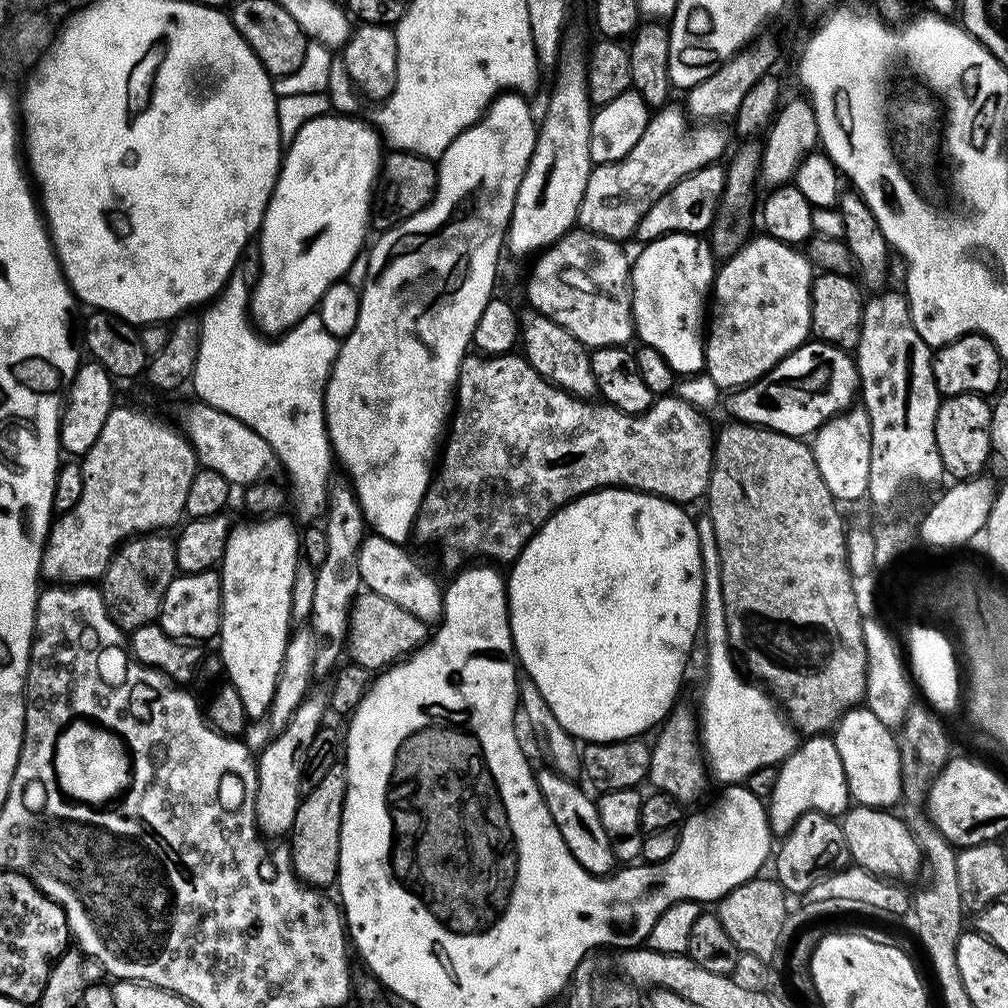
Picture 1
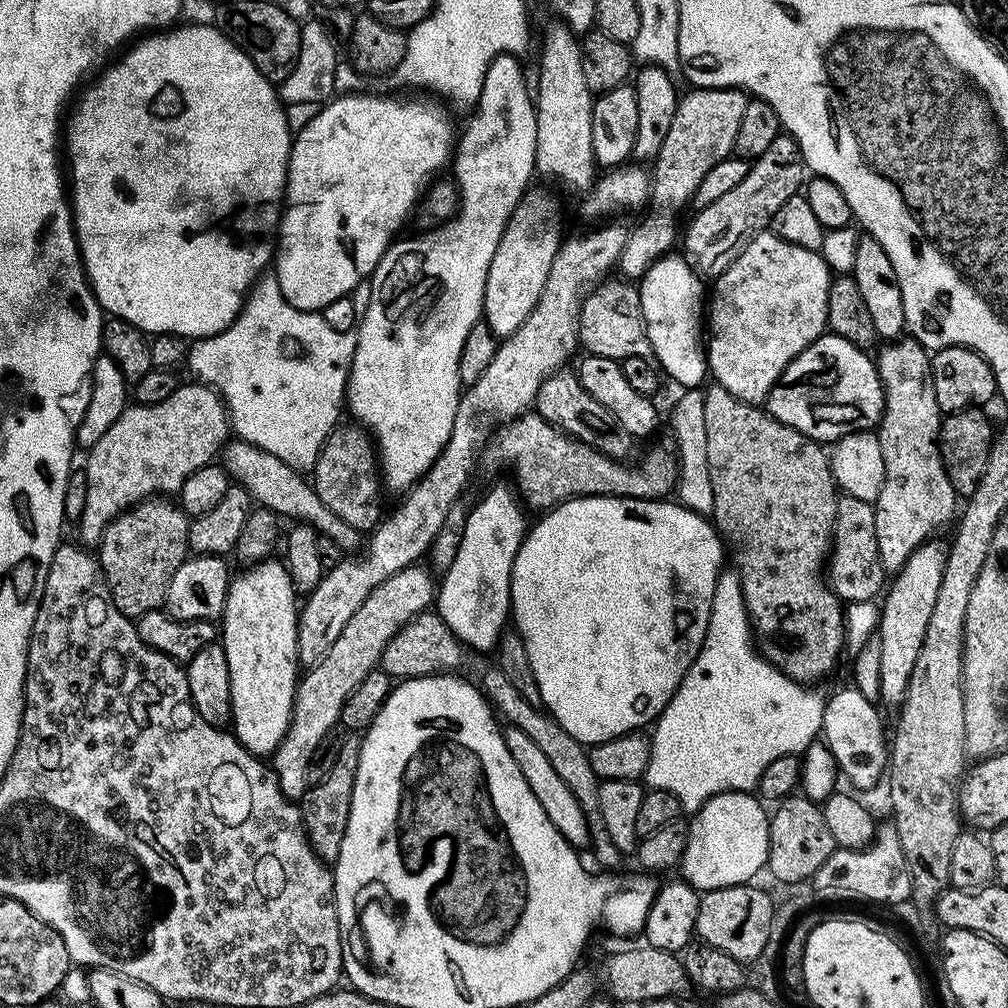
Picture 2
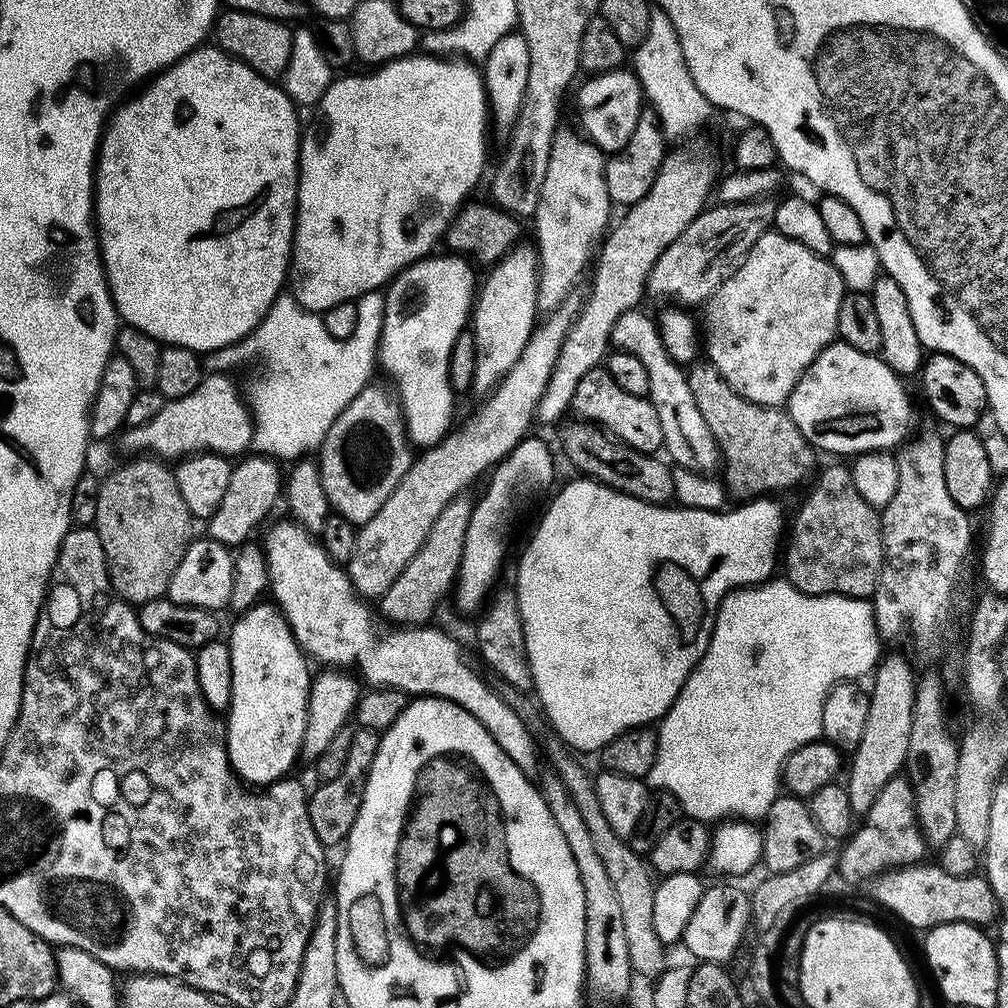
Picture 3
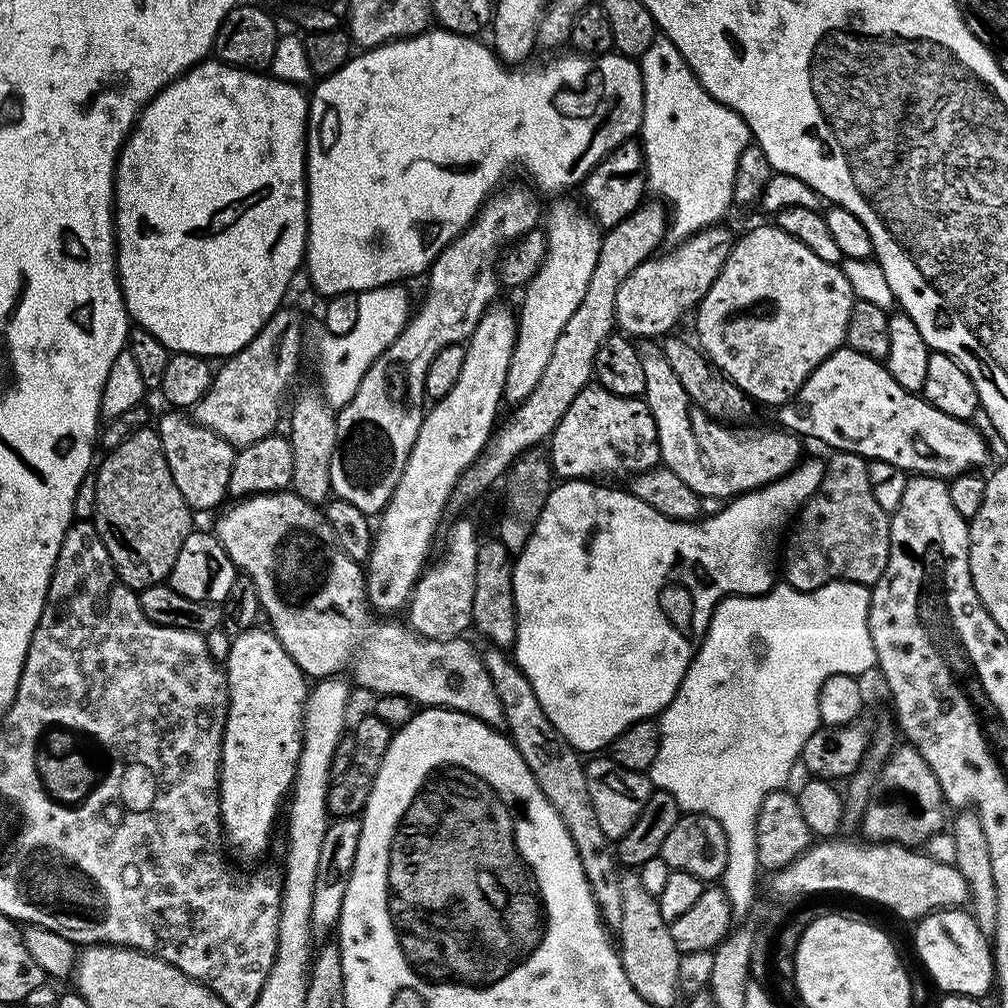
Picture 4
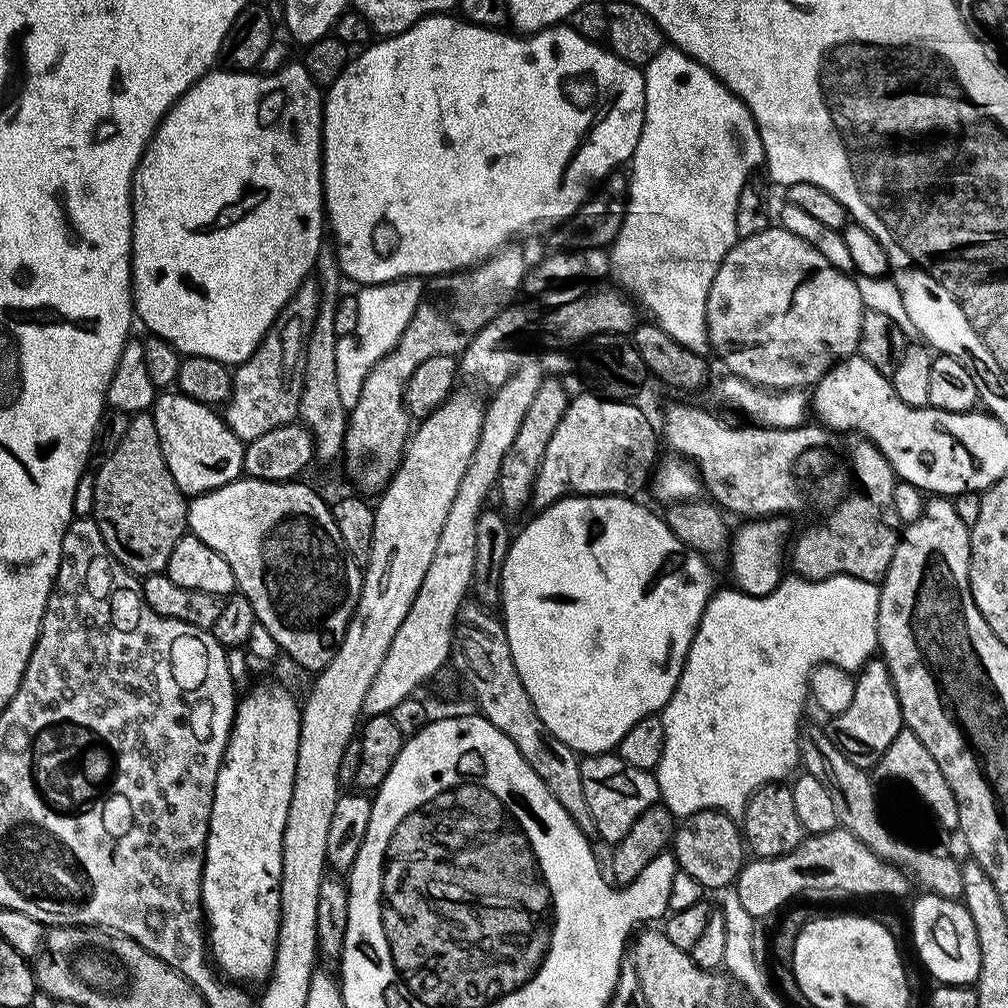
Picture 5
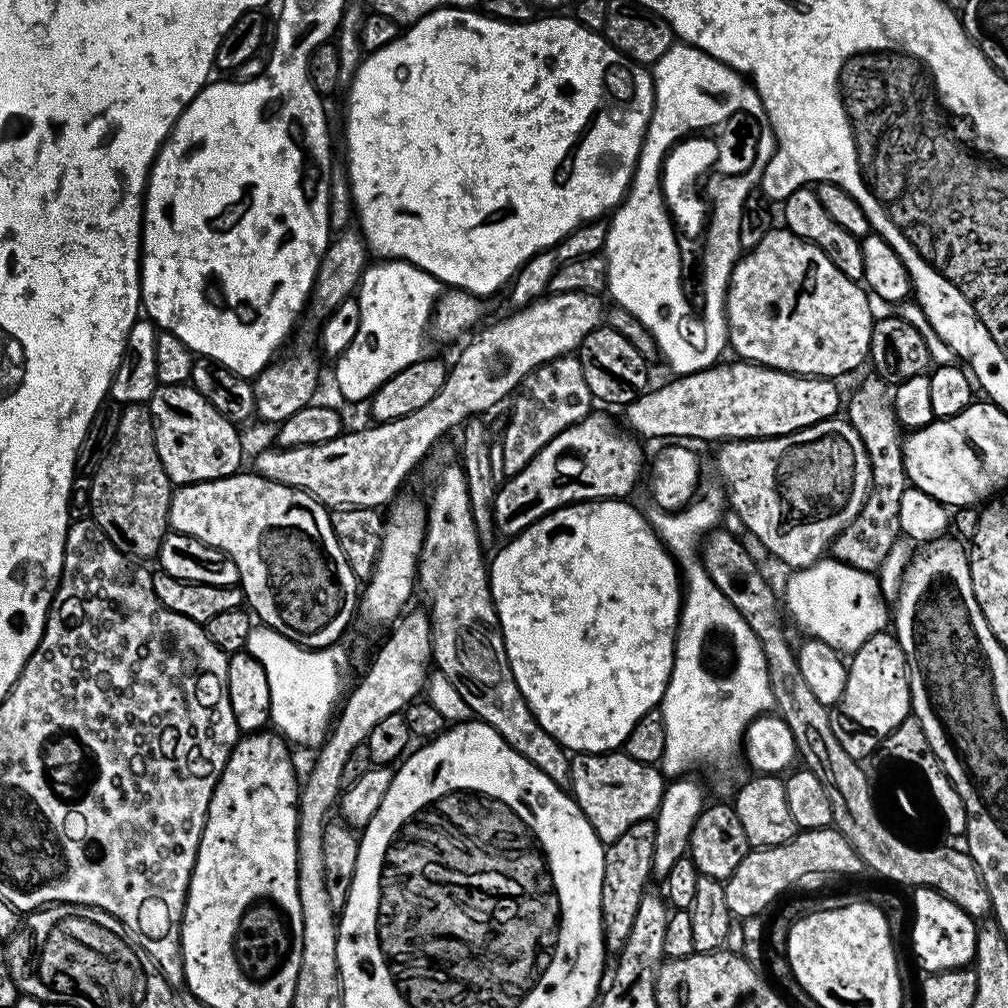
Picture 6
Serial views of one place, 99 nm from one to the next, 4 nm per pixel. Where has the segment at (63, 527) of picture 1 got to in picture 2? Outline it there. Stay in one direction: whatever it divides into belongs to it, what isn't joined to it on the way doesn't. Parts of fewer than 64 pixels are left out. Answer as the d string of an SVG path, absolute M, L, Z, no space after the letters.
M199 382L181 383L163 402L153 404L129 403L118 422L98 438L98 442L87 453L88 489L84 492L84 513L80 516L79 539L85 545L99 545L104 528L121 512L135 507L139 502L155 496L172 496L202 466L213 463L221 455L230 440L230 417L219 394Z

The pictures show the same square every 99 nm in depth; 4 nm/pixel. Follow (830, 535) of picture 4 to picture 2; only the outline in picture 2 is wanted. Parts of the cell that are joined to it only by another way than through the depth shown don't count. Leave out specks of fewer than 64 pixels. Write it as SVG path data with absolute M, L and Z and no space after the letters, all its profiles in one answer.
M841 495L836 502L836 530L832 537L832 551L826 561L826 580L841 601L848 604L875 601L885 587L886 573L878 554L878 538L874 530L875 513L875 507L862 498Z

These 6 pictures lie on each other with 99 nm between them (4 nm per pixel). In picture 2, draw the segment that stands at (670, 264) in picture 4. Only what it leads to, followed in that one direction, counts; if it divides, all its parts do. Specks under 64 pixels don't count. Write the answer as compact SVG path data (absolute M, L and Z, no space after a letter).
M779 134L773 140L766 152L751 161L746 178L737 180L734 187L726 190L722 198L714 198L710 206L699 209L696 217L688 224L688 229L683 229L682 244L687 259L691 261L697 272L704 278L715 278L723 274L734 262L734 258L747 246L758 233L765 231L771 225L774 214L778 214L779 208L792 196L797 195L806 184L806 165L800 146L787 134Z

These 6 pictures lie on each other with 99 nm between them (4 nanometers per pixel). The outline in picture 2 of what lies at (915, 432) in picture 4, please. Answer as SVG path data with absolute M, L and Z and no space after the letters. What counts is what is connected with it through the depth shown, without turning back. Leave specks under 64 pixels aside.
M819 336L813 344L806 346L806 350L802 350L802 354L798 354L788 363L779 382L770 390L766 410L778 422L817 442L835 442L855 432L875 429L884 417L884 387L876 372L873 357L868 355L865 349L846 342L846 338L841 336Z

